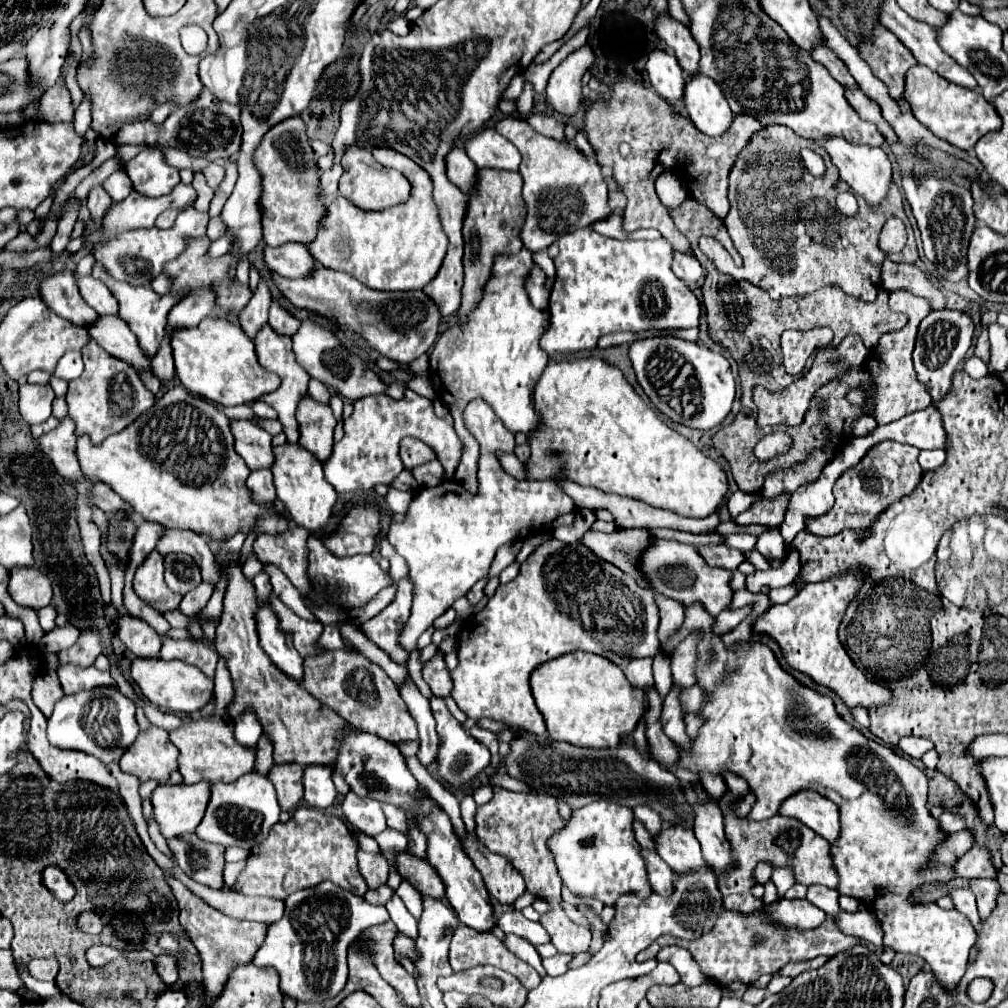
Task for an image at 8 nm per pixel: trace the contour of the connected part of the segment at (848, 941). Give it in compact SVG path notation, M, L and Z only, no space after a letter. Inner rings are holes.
M726 911L724 915L718 917L716 925L708 933L704 933L702 937L698 937L694 941L686 941L686 939L678 939L678 937L660 937L648 949L640 951L636 955L636 961L654 959L662 947L678 945L678 947L688 949L692 953L694 961L698 963L700 971L706 977L714 979L716 983L722 985L722 983L728 983L734 979L750 983L750 981L758 979L760 975L774 975L780 967L784 967L790 961L806 961L806 959L812 959L816 955L832 957L838 951L850 949L850 945L854 945L854 943L864 943L872 951L876 951L874 945L870 945L868 941L852 937L852 935L844 935L836 927L822 925L814 931L796 933L794 929L774 929L774 925L766 925L766 921L762 921L762 917L748 917L746 919L740 913Z

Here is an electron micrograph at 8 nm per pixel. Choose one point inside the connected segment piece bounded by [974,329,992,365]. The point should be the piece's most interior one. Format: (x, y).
(982, 349)

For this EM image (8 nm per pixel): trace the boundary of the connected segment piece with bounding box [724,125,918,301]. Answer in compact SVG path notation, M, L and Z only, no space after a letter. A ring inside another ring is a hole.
M768 125L752 135L750 143L738 153L736 163L730 169L728 195L730 195L732 209L726 215L724 225L738 253L744 259L742 277L748 279L752 285L764 289L772 299L782 299L782 297L790 297L796 293L810 293L810 291L816 291L828 285L838 285L846 295L854 295L856 299L864 299L864 301L874 301L880 289L880 269L882 269L884 257L888 257L894 263L908 264L913 264L918 259L912 225L902 207L902 195L898 187L892 183L886 205L880 205L878 209L872 211L872 209L866 209L866 203L862 203L860 197L856 197L858 213L854 217L844 217L836 209L834 199L840 191L852 191L852 189L840 179L838 169L834 167L828 153L820 145L814 145L814 147L810 145L810 149L822 155L822 159L826 161L826 173L820 177L814 177L806 169L800 157L802 145L806 147L808 143L802 141L790 127ZM888 217L900 217L906 223L906 231L908 231L906 247L900 253L890 253L890 255L886 255L878 247L878 235Z

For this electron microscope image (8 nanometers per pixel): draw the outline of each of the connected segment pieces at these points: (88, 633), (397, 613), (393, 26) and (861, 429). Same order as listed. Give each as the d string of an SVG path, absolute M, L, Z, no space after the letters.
M96 629L82 631L78 643L66 651L58 651L58 665L80 665L80 667L92 667L96 657L102 653L98 633Z
M410 579L400 581L396 599L374 619L360 625L360 631L376 643L394 663L406 665L410 651L406 651L400 645L400 633L406 625L406 619L410 617L410 605L412 605L412 585Z
M396 17L394 21L388 23L388 29L394 31L396 35L406 35L410 31L410 23L408 23L406 17Z
M860 415L860 417L854 419L852 423L854 423L854 425L852 425L852 431L854 431L852 435L854 435L854 437L858 437L858 435L860 435L860 437L862 437L862 435L868 435L874 427L878 427L876 419L874 419L874 417L868 417L868 415L864 415L864 417Z

